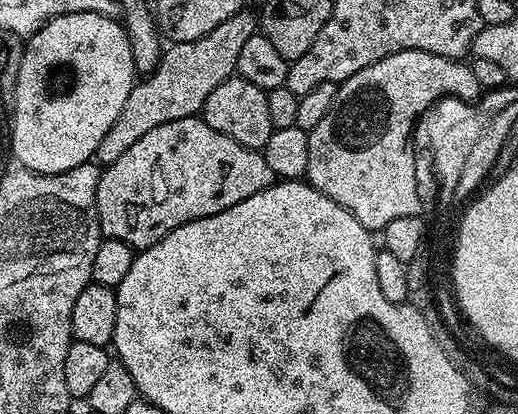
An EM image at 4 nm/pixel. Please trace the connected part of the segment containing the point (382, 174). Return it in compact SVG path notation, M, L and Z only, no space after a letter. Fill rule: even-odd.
M422 50L395 52L358 70L358 74L337 87L330 114L324 115L322 122L318 122L318 126L308 133L310 162L306 173L307 183L354 214L354 218L358 218L358 222L369 230L382 230L394 222L394 218L421 215L426 207L419 200L415 186L417 153L412 152L412 131L417 131L418 121L443 96L459 96L475 102L481 95L480 84L467 63Z

